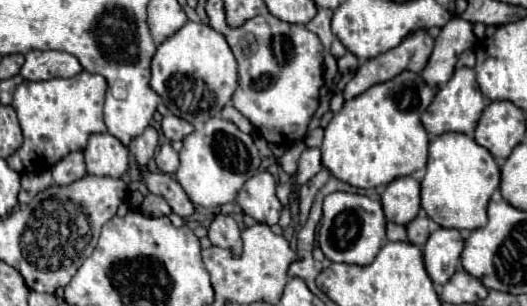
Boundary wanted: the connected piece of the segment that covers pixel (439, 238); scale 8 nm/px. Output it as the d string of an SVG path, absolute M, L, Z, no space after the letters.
M436 229L424 247L424 263L430 279L444 285L456 273L464 241L458 229Z

